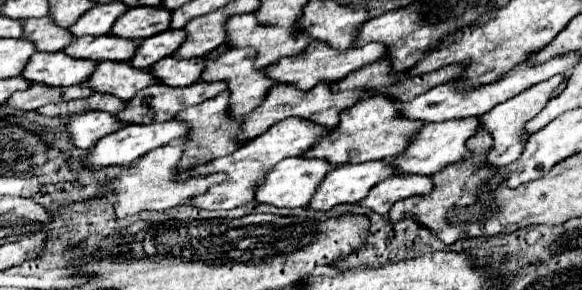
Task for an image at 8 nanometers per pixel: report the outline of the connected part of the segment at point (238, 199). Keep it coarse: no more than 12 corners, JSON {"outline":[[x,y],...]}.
{"outline":[[277,122],[235,154],[189,174],[225,172],[191,204],[229,210],[253,200],[253,182],[303,156],[329,128]]}

